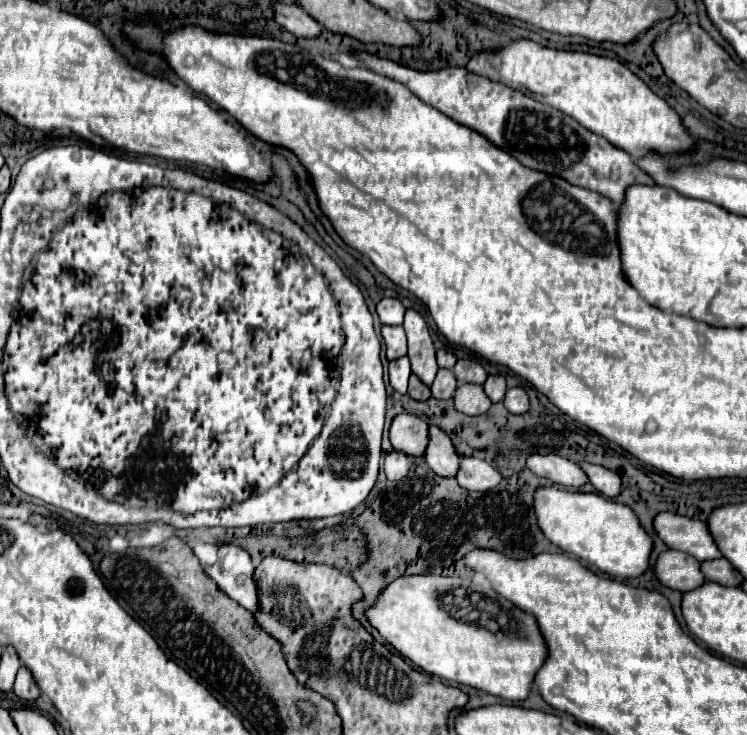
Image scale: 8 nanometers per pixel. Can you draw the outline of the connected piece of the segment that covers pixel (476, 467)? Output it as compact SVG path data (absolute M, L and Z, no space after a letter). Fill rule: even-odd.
M461 458L457 482L465 490L491 490L501 482L501 474L485 460Z

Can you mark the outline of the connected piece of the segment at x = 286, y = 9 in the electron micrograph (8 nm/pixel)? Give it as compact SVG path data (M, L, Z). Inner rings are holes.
M275 4L275 18L281 20L281 26L289 30L297 38L319 38L323 34L323 26L313 20L303 8L289 6L289 4Z

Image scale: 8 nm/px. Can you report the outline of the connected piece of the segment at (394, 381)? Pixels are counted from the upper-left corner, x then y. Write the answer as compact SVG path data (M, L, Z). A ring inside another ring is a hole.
M407 356L389 362L389 384L393 386L395 392L407 394L409 376L411 376L411 366L409 366L409 358Z

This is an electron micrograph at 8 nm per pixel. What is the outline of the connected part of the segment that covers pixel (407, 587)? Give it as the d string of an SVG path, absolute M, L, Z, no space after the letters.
M433 574L401 576L381 592L377 604L367 610L367 618L401 656L409 658L421 670L503 700L525 700L531 694L537 670L547 660L547 642L535 616L505 602L491 616L493 620L489 620L489 624L459 622L441 608L441 598L455 588L467 586L469 580L463 578Z

